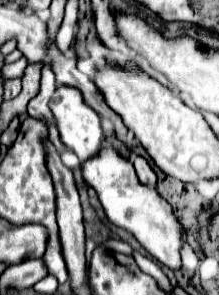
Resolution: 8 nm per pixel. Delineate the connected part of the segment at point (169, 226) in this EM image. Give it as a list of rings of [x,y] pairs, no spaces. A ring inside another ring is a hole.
[[[103,147],[95,157],[81,163],[81,173],[85,183],[97,191],[105,215],[113,225],[129,231],[153,259],[161,261],[169,269],[175,271],[181,267],[183,229],[169,203],[153,187],[147,187],[139,181],[133,163],[127,157],[121,157],[113,147]]]

